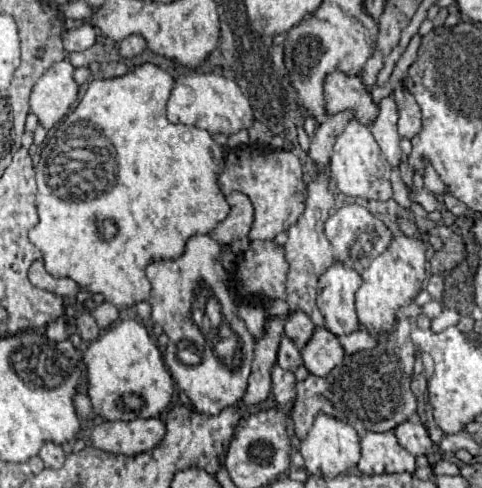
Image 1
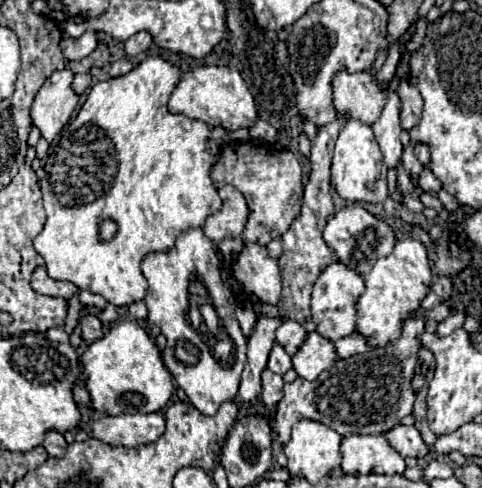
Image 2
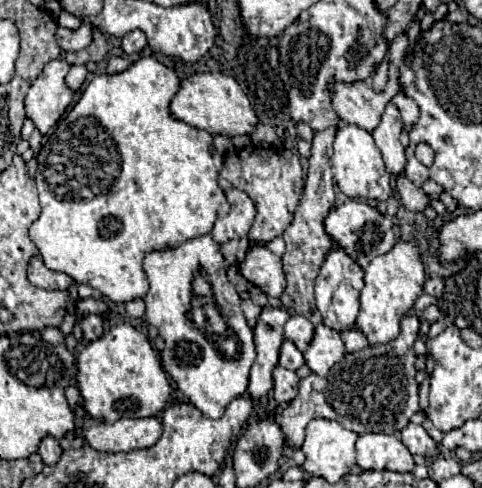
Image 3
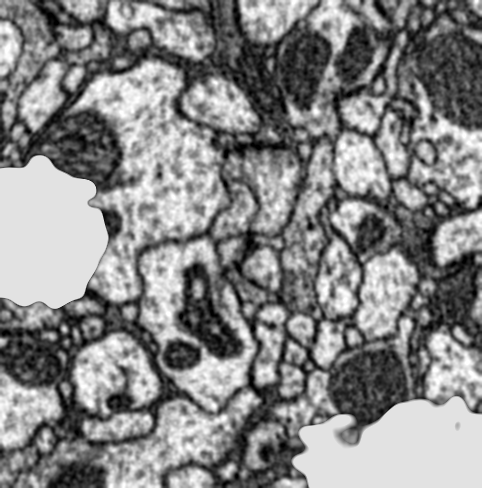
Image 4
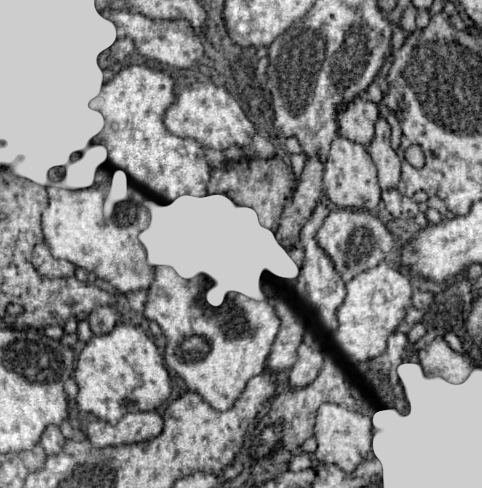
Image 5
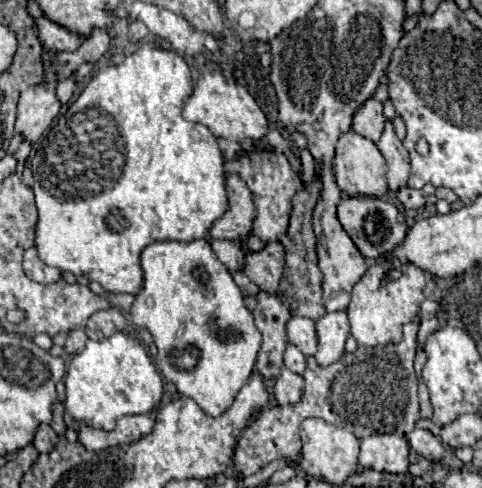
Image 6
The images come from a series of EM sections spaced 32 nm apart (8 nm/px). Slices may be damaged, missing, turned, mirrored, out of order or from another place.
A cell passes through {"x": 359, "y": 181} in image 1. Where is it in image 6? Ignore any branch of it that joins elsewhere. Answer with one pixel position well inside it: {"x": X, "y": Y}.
{"x": 360, "y": 168}

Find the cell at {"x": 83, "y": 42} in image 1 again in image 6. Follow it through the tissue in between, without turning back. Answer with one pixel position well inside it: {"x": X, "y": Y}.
{"x": 53, "y": 38}

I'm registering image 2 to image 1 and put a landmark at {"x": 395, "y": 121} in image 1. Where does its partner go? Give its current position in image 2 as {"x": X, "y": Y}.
{"x": 396, "y": 115}

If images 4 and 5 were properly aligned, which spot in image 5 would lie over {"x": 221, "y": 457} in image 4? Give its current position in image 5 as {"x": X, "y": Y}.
{"x": 227, "y": 459}

